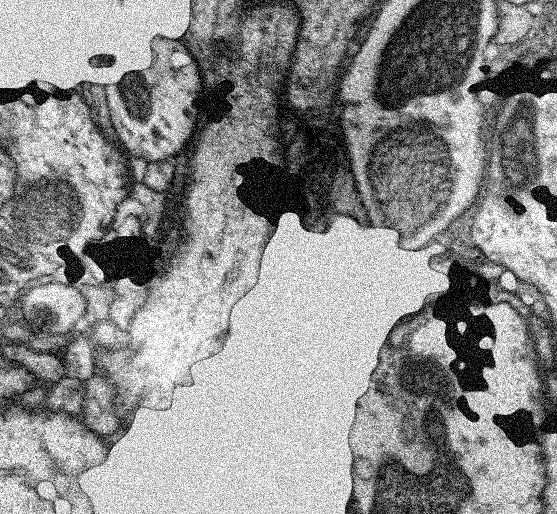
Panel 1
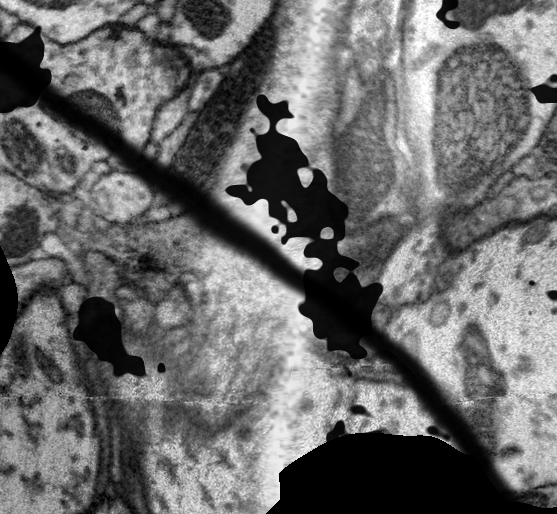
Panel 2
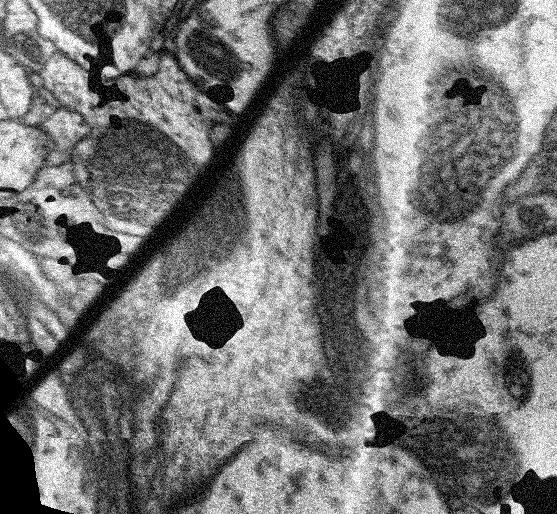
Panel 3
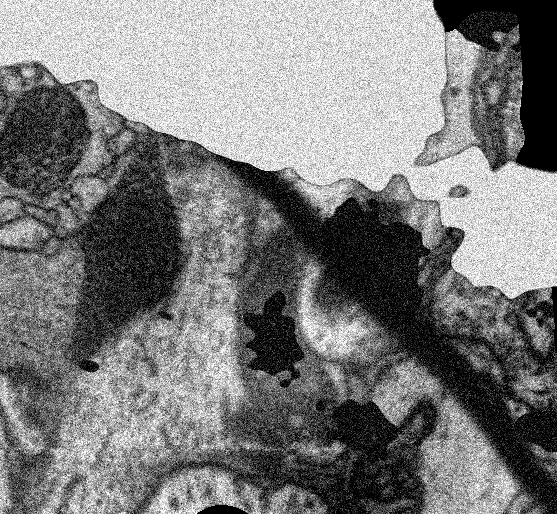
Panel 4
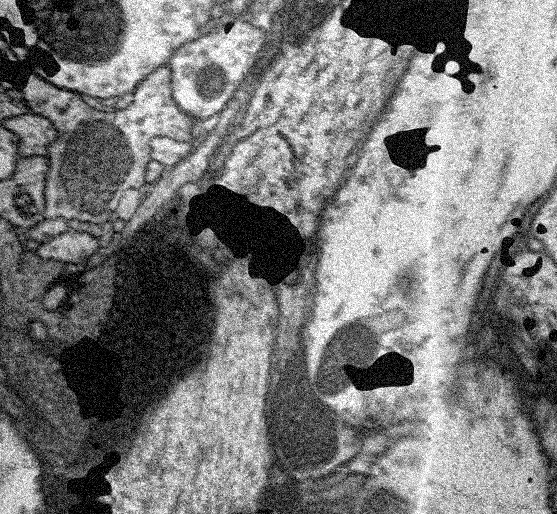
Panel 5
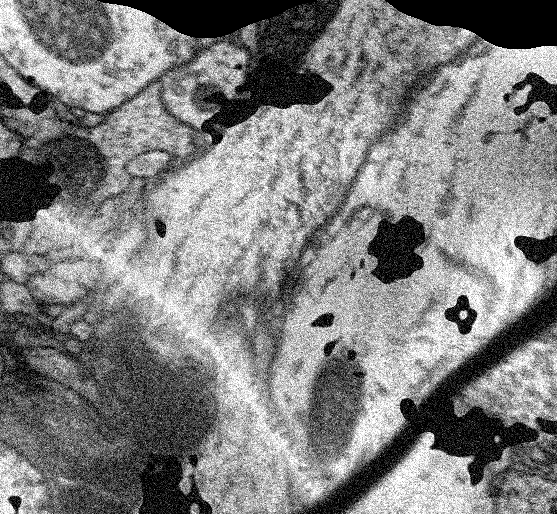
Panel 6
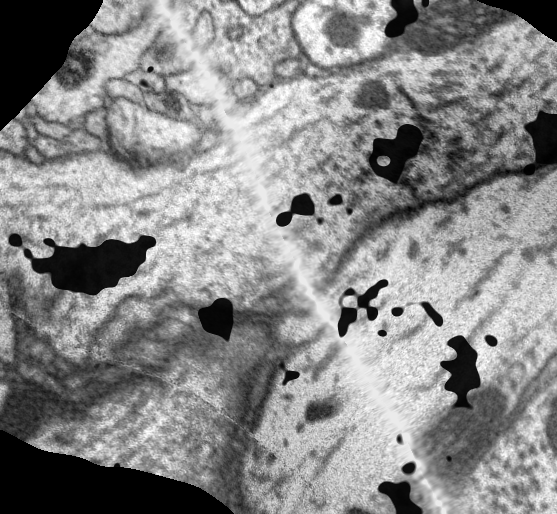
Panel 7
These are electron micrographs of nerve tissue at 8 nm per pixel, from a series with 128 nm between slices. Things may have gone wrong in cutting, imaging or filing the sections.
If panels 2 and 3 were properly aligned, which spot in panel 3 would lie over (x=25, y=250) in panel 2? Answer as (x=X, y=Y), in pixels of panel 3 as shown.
(x=36, y=322)

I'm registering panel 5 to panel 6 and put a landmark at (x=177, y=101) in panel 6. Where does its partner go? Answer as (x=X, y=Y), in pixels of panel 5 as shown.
(x=187, y=84)

